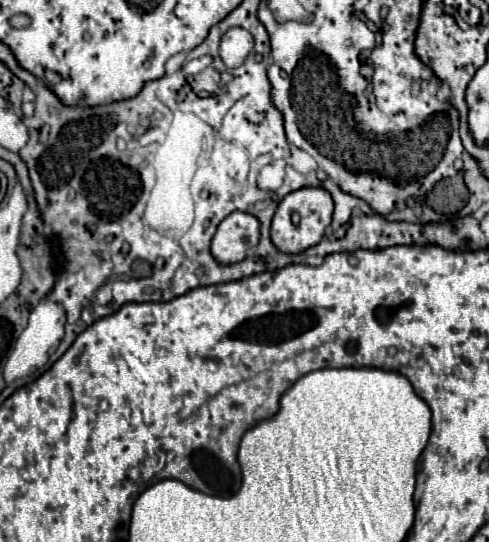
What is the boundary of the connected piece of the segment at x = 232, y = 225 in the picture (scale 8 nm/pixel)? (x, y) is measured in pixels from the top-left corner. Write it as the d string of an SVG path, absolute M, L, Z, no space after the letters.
M232 212L226 216L214 238L212 238L212 256L218 264L234 264L246 258L246 252L254 248L260 240L260 222L246 212Z

